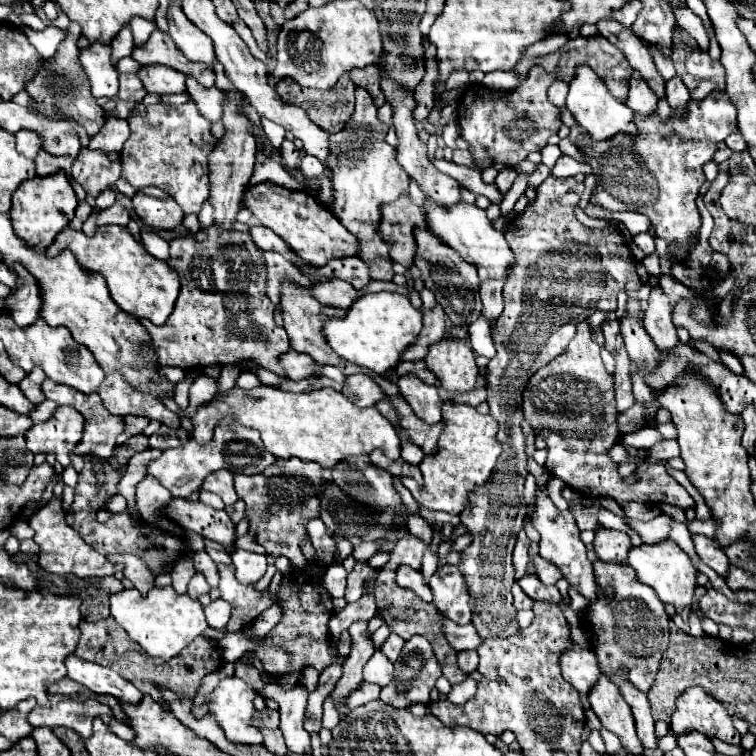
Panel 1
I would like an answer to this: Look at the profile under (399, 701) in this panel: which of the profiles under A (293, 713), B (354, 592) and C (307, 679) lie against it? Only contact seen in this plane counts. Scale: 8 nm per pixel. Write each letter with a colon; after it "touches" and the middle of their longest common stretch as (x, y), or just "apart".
A: apart
B: apart
C: apart

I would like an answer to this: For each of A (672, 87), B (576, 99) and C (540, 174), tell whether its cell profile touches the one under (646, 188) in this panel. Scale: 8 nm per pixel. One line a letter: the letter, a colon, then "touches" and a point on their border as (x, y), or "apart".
A: touches (685, 107)
B: touches (616, 133)
C: apart

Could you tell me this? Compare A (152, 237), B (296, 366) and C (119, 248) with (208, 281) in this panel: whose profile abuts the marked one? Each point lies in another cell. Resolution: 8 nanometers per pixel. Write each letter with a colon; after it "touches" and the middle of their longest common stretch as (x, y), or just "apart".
A: touches (168, 251)
B: touches (280, 364)
C: touches (175, 301)

